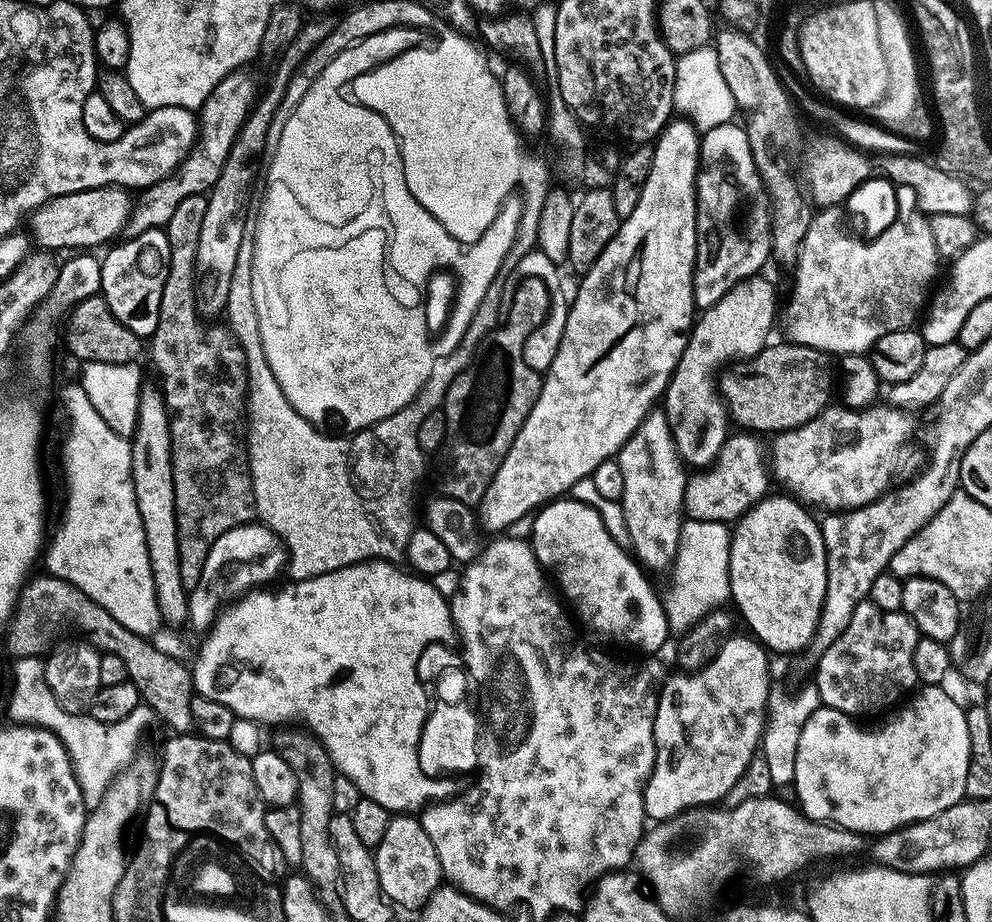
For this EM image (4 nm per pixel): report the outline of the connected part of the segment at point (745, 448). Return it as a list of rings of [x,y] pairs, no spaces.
[[[729,435],[716,459],[688,476],[684,490],[684,516],[687,519],[731,525],[769,495],[770,470],[766,465],[765,451],[763,454],[760,450],[755,435],[740,435],[744,436]]]

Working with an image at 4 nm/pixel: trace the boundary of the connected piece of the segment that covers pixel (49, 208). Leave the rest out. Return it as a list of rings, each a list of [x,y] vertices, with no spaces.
[[[95,188],[62,194],[58,198],[47,200],[42,207],[31,213],[31,243],[40,250],[96,250],[92,248],[99,244],[107,245],[123,233],[125,222],[132,213],[133,203],[133,197],[122,188]]]

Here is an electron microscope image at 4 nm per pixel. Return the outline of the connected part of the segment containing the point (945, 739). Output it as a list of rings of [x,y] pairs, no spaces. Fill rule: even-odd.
[[[944,686],[921,687],[919,691],[899,709],[901,712],[898,713],[893,720],[886,721],[881,728],[863,728],[863,726],[860,725],[863,723],[857,722],[853,717],[847,716],[846,713],[839,712],[833,708],[821,706],[814,710],[806,720],[805,725],[802,726],[792,780],[794,789],[796,788],[796,797],[794,797],[794,800],[800,811],[810,817],[811,820],[822,820],[829,824],[835,824],[837,828],[845,828],[851,832],[859,832],[875,838],[884,835],[885,832],[892,832],[895,828],[905,828],[907,824],[934,818],[942,810],[946,810],[950,806],[954,806],[965,799],[966,772],[970,763],[970,735],[966,728],[966,708],[964,704],[960,705],[946,689],[947,687]]]

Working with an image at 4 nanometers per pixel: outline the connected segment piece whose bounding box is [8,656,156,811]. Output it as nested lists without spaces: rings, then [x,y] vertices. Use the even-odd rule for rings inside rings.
[[[23,656],[14,663],[14,680],[8,704],[8,714],[13,719],[11,721],[18,726],[44,728],[55,734],[71,758],[72,769],[82,790],[85,809],[96,809],[113,777],[135,757],[134,748],[140,733],[155,719],[155,712],[141,702],[129,717],[112,723],[98,722],[87,713],[68,712],[62,708],[48,686],[45,678],[47,663],[43,657]]]

